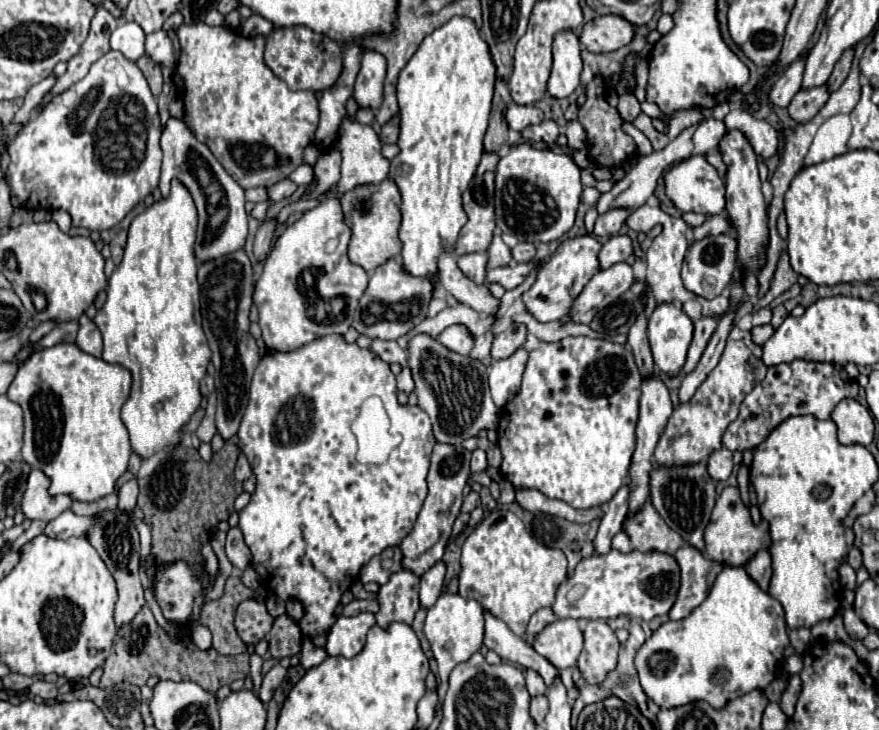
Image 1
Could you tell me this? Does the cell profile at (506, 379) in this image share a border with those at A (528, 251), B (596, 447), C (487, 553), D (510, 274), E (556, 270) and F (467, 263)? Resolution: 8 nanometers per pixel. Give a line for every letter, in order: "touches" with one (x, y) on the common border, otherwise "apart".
A: apart
B: touches (520, 383)
C: apart
D: apart
E: apart
F: apart

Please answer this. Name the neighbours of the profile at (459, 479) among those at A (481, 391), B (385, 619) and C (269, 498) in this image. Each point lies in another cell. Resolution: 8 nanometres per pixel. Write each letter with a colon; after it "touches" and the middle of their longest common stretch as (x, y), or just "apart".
A: touches (448, 443)
B: touches (411, 572)
C: touches (424, 497)

